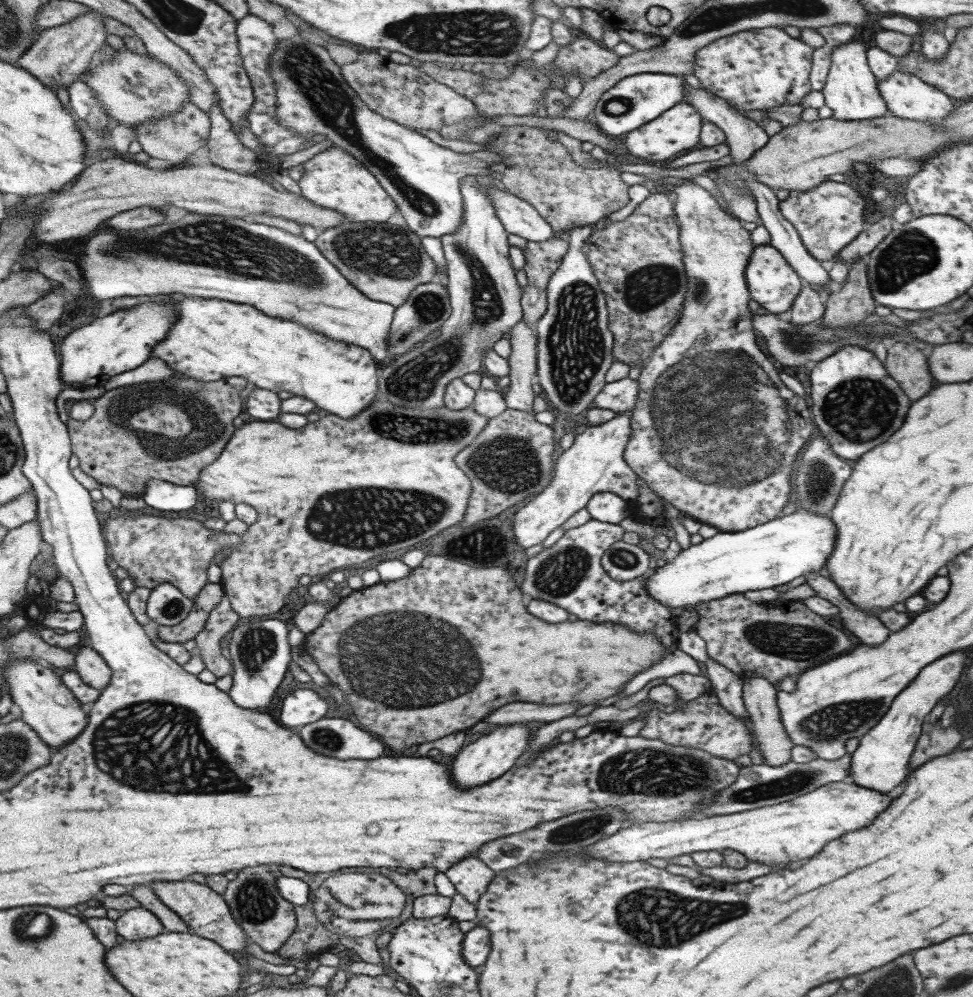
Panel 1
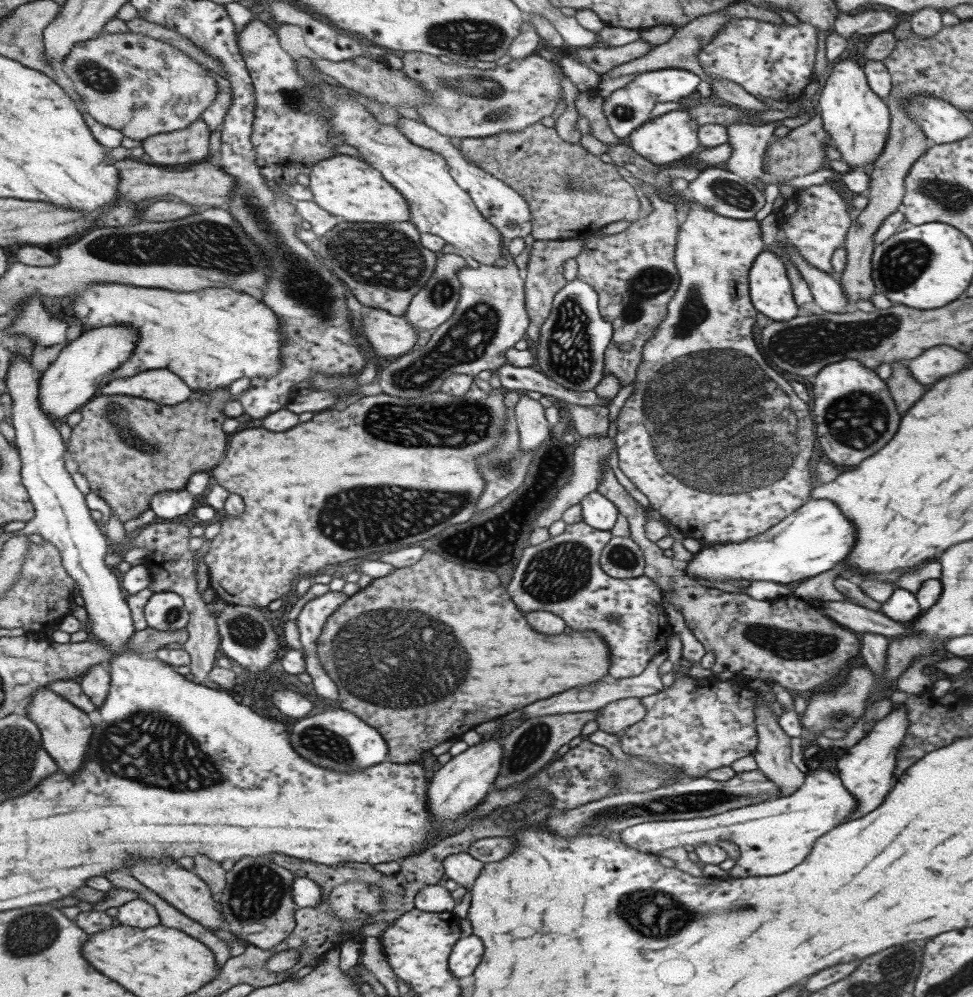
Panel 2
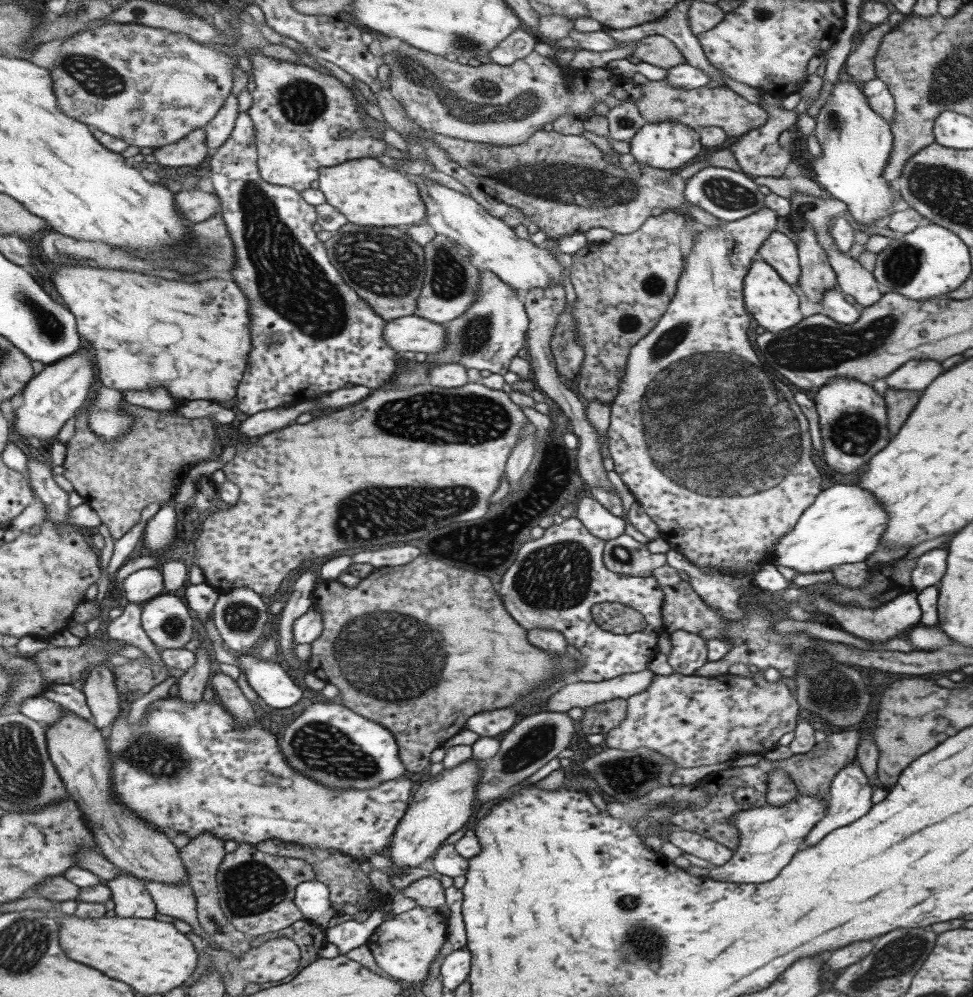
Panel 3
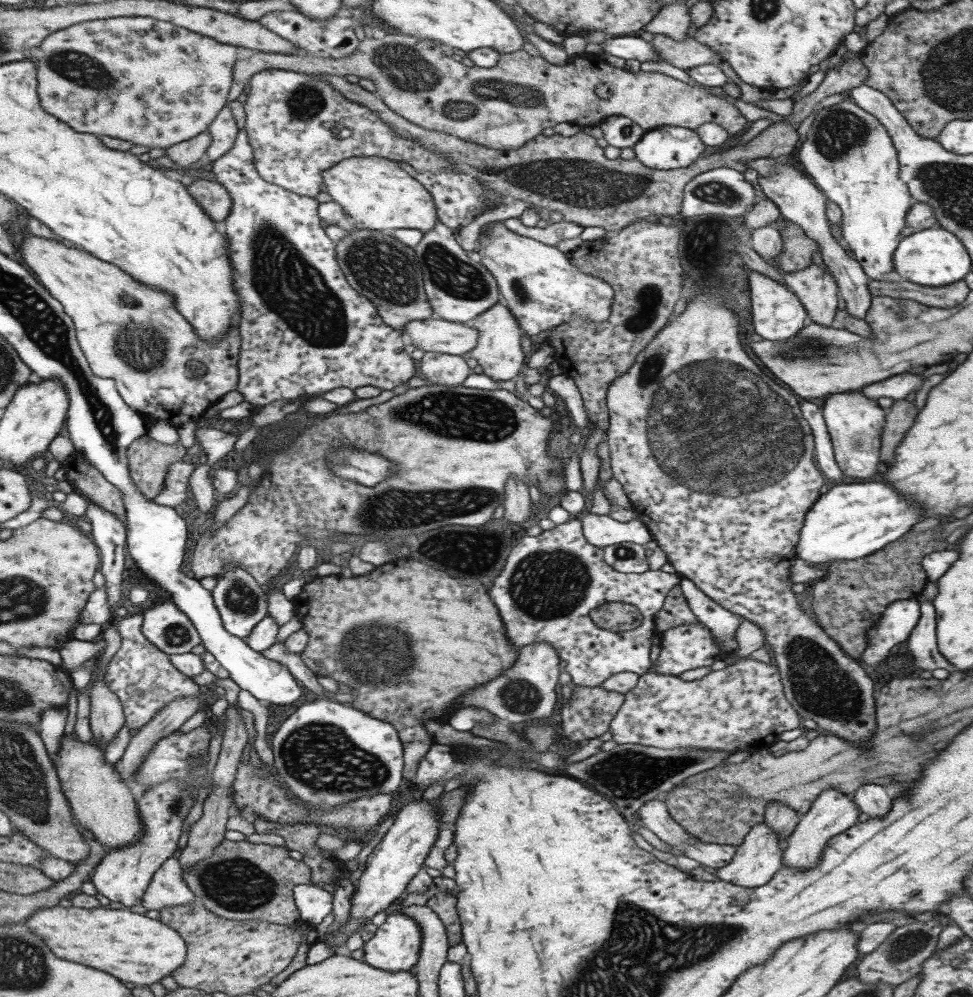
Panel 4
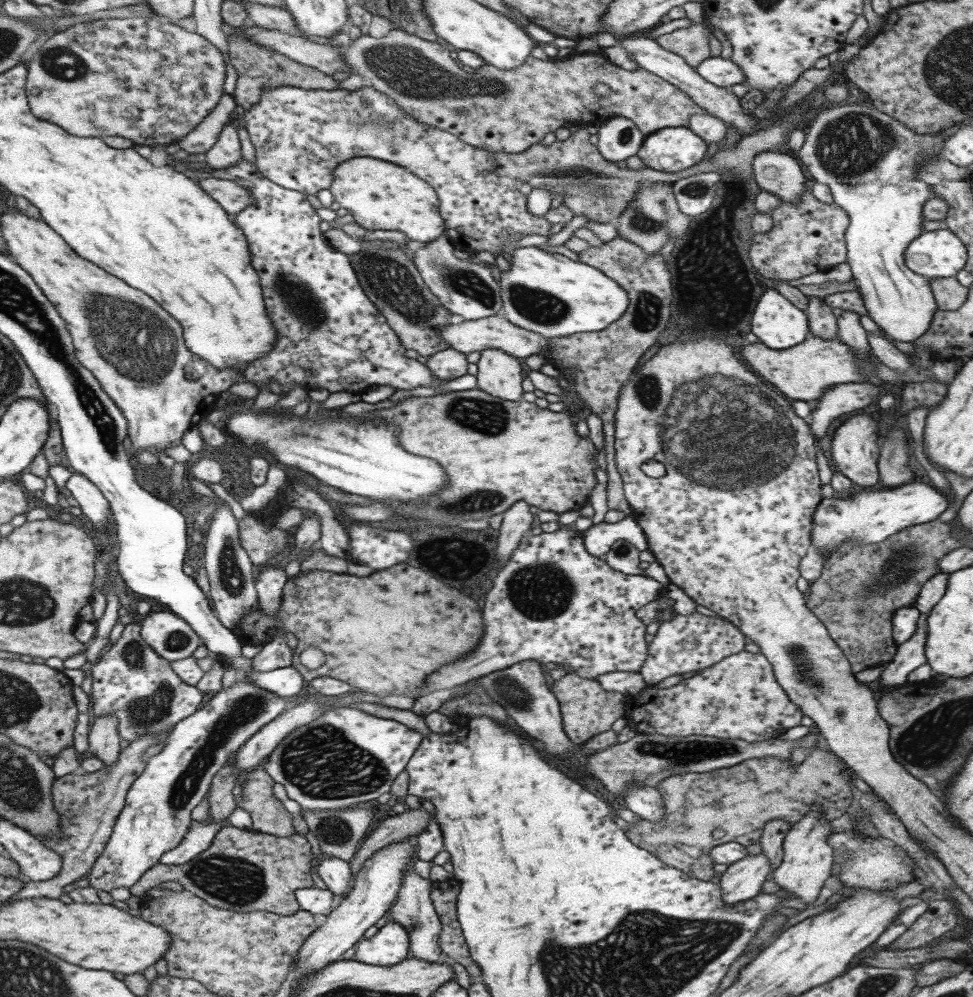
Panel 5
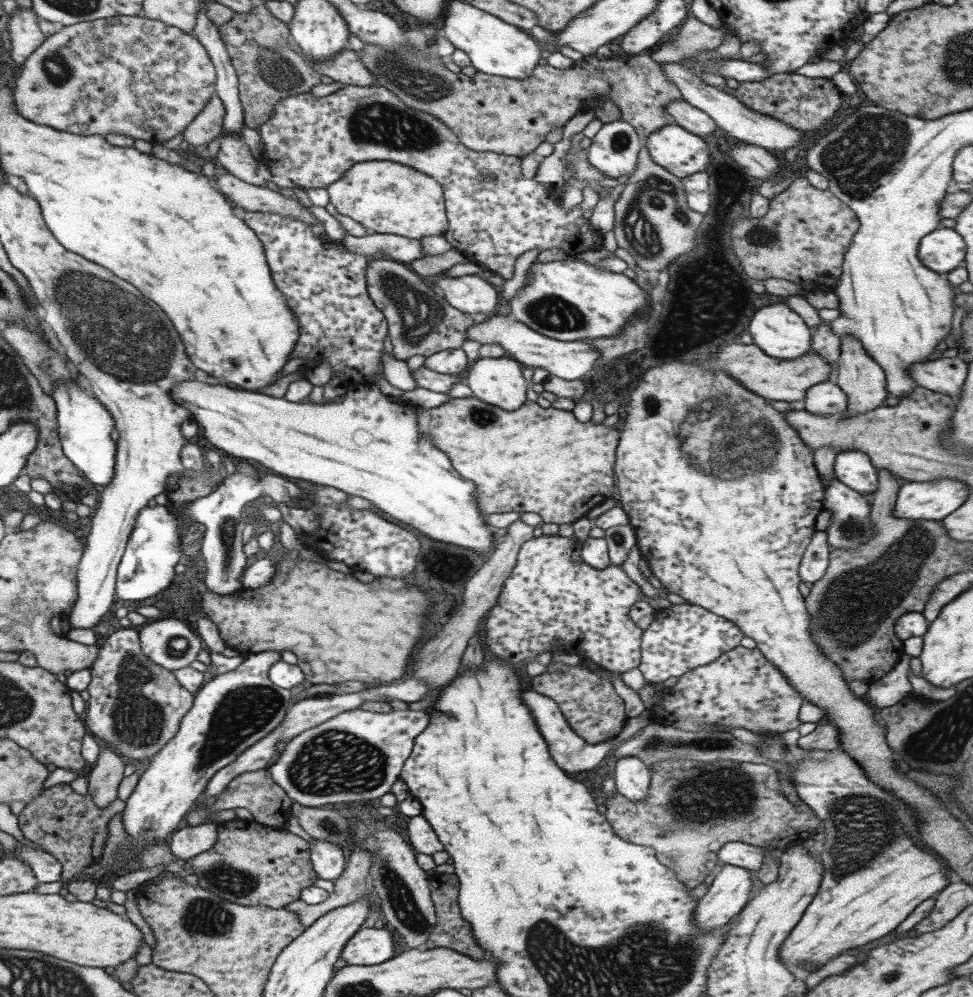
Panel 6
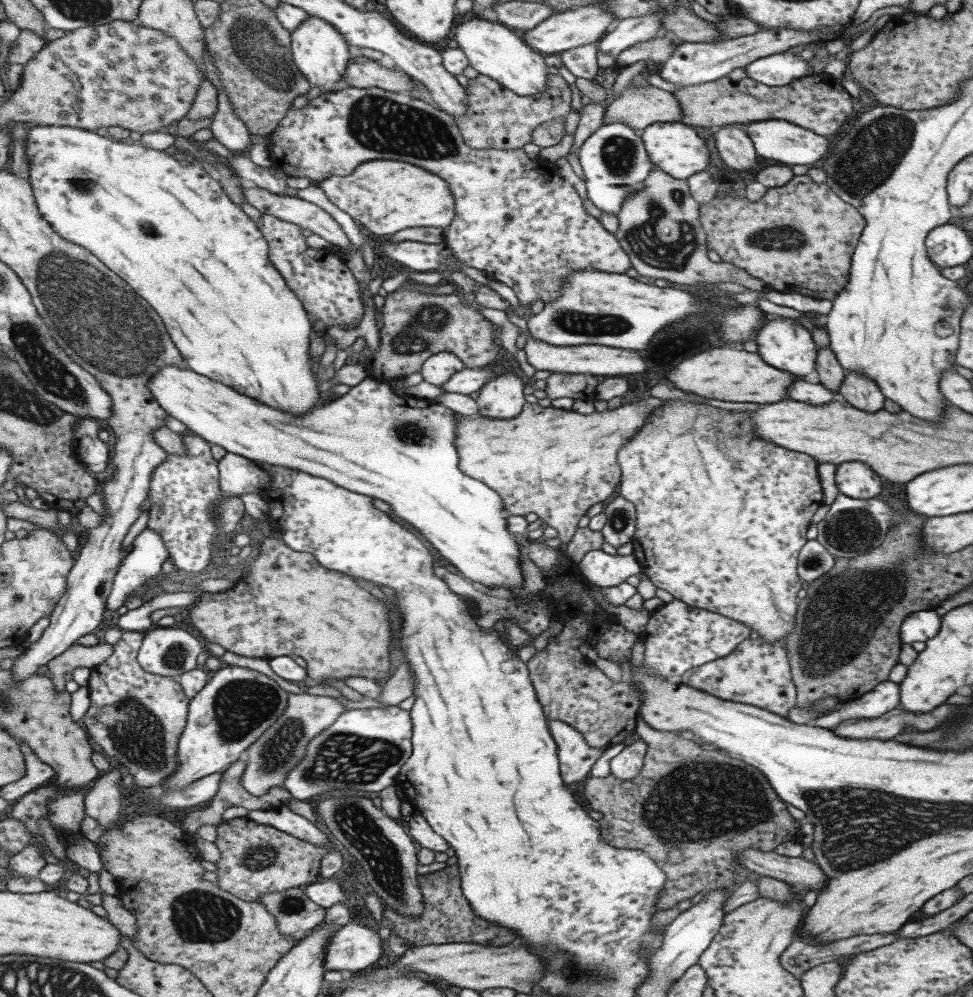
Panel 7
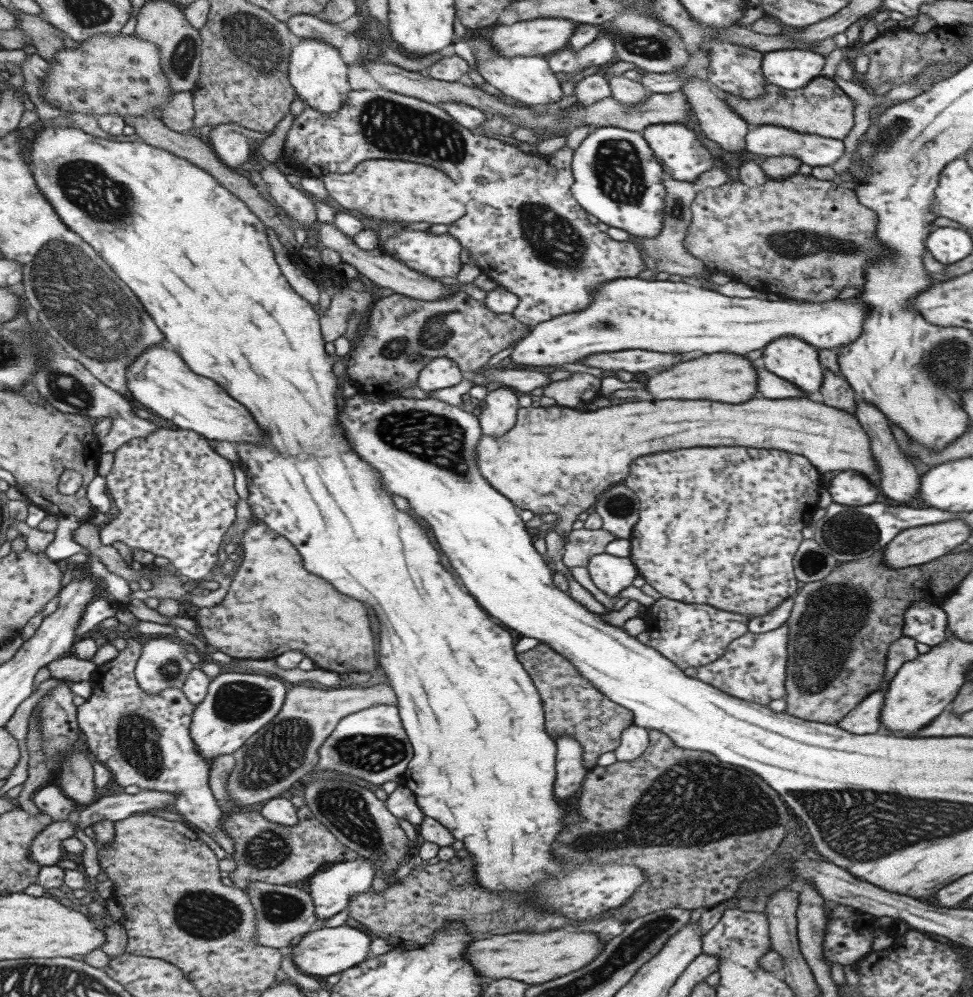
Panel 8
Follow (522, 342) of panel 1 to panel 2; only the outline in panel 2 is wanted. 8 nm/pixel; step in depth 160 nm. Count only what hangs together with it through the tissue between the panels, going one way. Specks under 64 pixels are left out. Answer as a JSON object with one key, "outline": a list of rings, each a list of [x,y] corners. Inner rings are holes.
{"outline":[[[519,391],[519,398],[514,404],[514,417],[519,435],[519,450],[521,452],[534,452],[543,440],[549,436],[550,427],[543,417],[543,407],[537,400]]]}

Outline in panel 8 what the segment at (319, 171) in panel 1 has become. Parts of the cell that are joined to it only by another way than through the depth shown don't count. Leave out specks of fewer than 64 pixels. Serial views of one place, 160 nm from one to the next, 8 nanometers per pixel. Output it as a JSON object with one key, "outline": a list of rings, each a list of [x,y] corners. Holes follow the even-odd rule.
{"outline":[[[366,160],[360,162],[352,172],[346,174],[328,173],[321,178],[327,194],[343,209],[357,211],[369,219],[384,222],[405,222],[413,226],[432,224],[450,225],[465,214],[465,208],[455,200],[455,184],[439,170],[431,166],[421,166],[413,162],[393,162],[393,160]]]}

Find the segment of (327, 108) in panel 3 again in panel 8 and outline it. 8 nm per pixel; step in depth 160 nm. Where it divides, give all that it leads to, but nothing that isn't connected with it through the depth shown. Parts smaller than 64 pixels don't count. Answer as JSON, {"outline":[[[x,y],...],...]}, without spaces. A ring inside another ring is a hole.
{"outline":[[[379,89],[349,91],[344,103],[334,113],[325,114],[304,107],[286,132],[282,160],[290,164],[297,175],[308,178],[322,178],[328,173],[346,174],[360,162],[375,158],[417,162],[447,174],[455,184],[455,200],[463,204],[465,214],[448,225],[446,234],[467,250],[468,259],[481,273],[518,298],[511,314],[522,325],[531,328],[561,314],[587,309],[591,306],[590,294],[599,284],[615,278],[635,278],[645,269],[632,242],[615,242],[606,232],[599,232],[572,198],[569,190],[573,185],[572,152],[563,145],[549,157],[525,153],[493,137],[477,135],[459,126],[438,105]]]}

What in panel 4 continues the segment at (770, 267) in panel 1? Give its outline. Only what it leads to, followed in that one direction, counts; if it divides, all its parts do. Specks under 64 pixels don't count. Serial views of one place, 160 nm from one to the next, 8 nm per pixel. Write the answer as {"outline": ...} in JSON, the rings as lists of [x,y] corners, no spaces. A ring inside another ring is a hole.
{"outline":[[[755,270],[748,273],[747,280],[753,332],[768,341],[785,341],[786,338],[793,337],[802,328],[807,316],[798,298],[783,283],[778,283]]]}

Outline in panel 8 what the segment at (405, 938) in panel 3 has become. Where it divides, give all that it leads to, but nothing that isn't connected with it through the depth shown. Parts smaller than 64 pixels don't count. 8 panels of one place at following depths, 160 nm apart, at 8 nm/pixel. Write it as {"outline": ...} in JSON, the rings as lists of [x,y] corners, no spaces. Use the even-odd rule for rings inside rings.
{"outline":[[[343,924],[337,928],[319,928],[310,931],[301,937],[297,945],[289,949],[285,948],[284,952],[290,953],[292,950],[293,962],[304,974],[326,977],[363,962],[367,956],[370,956],[371,941],[368,935]]]}

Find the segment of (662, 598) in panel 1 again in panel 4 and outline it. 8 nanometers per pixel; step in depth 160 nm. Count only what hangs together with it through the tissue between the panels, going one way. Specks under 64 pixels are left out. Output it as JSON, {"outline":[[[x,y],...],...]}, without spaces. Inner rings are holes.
{"outline":[[[880,481],[841,483],[820,494],[807,510],[794,551],[796,558],[820,567],[833,561],[861,560],[897,540],[917,520],[923,520],[919,508],[903,502],[897,492]]]}

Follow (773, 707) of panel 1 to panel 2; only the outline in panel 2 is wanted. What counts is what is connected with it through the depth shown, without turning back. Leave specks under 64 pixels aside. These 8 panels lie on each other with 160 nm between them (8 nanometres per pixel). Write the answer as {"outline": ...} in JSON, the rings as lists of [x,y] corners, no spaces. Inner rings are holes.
{"outline":[[[757,705],[755,708],[755,732],[757,742],[755,752],[752,756],[759,769],[768,779],[777,786],[780,796],[790,795],[799,789],[804,782],[805,768],[794,765],[790,758],[792,748],[790,747],[790,738],[783,733],[779,727],[778,718],[771,714],[771,710],[767,705]]]}

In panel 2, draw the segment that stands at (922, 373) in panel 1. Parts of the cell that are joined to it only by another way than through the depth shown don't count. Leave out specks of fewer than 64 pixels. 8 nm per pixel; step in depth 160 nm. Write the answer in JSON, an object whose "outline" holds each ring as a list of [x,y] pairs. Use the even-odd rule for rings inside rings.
{"outline":[[[893,361],[890,363],[891,373],[886,379],[891,398],[897,406],[897,412],[903,414],[925,390],[925,386],[919,386],[911,378],[911,373],[907,368],[906,361]]]}

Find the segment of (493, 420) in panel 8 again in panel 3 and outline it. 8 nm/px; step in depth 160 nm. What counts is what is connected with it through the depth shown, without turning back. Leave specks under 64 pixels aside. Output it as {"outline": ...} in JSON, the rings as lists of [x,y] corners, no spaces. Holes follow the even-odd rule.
{"outline":[[[479,270],[478,289],[471,306],[463,316],[453,318],[444,324],[446,333],[444,345],[440,351],[427,354],[425,361],[432,364],[460,364],[463,368],[489,370],[493,374],[505,374],[508,364],[525,343],[528,317],[524,312],[519,293],[512,291],[509,285],[500,281],[495,274]]]}

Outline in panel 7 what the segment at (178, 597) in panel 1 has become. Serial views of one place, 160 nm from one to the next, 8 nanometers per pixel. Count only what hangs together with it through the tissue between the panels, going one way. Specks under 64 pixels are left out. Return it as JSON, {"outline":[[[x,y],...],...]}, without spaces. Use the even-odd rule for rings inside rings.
{"outline":[[[153,626],[144,633],[142,646],[137,655],[137,662],[141,664],[142,670],[155,676],[178,681],[181,674],[197,668],[197,655],[202,652],[202,648],[199,642],[185,630]]]}

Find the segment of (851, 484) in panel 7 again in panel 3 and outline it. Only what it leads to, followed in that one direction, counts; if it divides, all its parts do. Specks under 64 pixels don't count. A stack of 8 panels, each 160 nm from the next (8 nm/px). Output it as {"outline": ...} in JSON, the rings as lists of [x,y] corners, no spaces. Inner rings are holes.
{"outline":[[[833,377],[820,386],[813,401],[818,416],[823,460],[832,470],[851,474],[887,444],[886,402],[871,384]]]}

